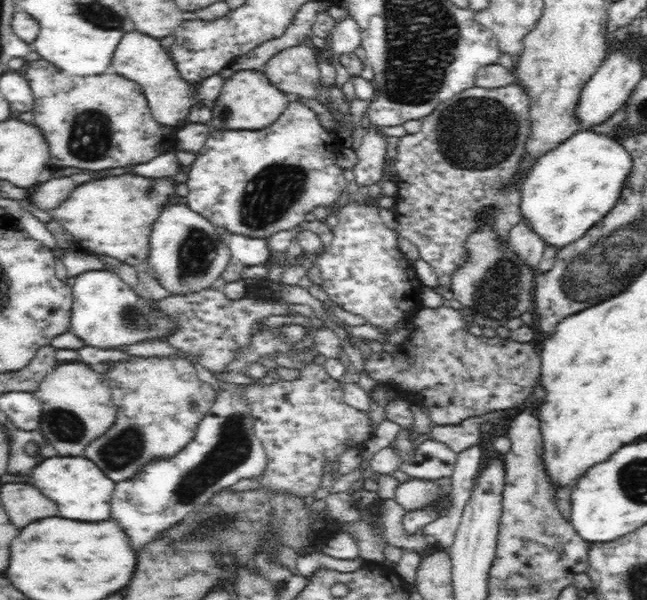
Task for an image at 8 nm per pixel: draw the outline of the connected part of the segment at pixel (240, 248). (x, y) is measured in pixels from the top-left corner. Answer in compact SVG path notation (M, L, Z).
M231 233L226 242L228 242L231 256L238 258L245 266L264 264L270 256L267 240L263 238Z

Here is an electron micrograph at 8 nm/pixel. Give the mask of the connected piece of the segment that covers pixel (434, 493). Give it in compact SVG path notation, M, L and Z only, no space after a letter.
M406 480L402 484L398 484L393 498L402 508L405 508L408 513L418 512L420 509L436 508L438 516L446 513L450 507L450 492L451 485L440 486L434 484L430 480Z

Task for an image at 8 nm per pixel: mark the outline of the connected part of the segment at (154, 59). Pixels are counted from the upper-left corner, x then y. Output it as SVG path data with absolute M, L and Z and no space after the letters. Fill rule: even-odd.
M138 31L126 33L121 38L120 44L115 48L113 58L112 70L114 70L114 73L127 78L128 80L137 82L137 84L141 86L143 93L146 95L152 115L159 124L179 128L187 122L188 114L190 114L190 110L192 110L192 108L196 108L196 106L206 107L206 105L202 105L201 102L193 96L192 92L195 92L198 88L198 84L196 84L196 86L192 86L185 82L185 80L180 76L175 62L171 59L168 49L162 47L159 39L149 37L148 35L142 34Z

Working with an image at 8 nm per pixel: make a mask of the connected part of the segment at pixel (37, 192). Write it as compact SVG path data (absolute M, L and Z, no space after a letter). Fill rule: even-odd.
M76 174L70 178L52 178L48 182L39 184L39 186L31 194L27 194L28 201L32 205L42 210L52 210L60 206L60 202L64 202L70 192L90 180L98 180L98 174Z

